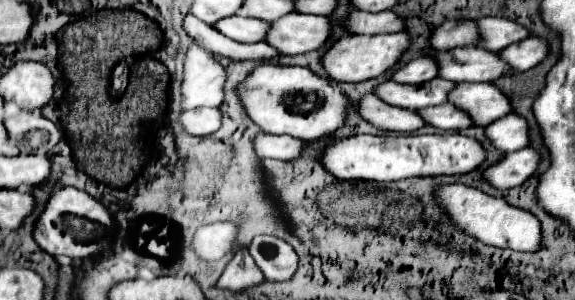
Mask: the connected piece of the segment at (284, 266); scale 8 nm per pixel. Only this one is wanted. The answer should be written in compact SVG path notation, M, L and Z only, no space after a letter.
M255 236L249 244L249 254L267 280L289 280L297 270L297 254L293 248L275 236Z

